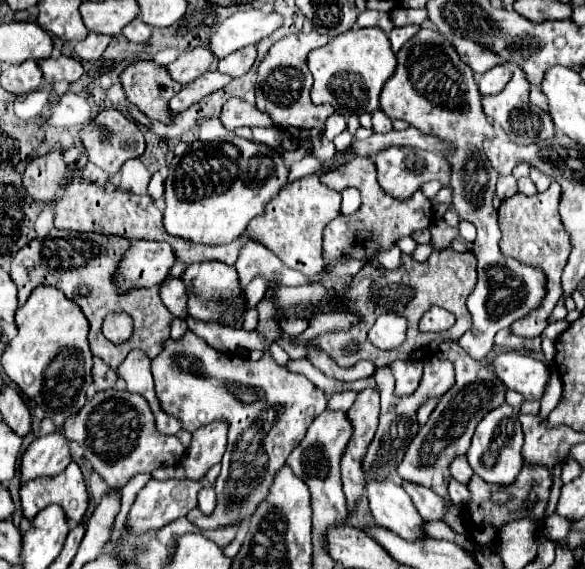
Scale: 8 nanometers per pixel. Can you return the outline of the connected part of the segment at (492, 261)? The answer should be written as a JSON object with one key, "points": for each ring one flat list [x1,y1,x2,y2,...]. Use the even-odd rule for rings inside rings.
{"points":[[421,29,397,51,397,69,383,85,381,109,391,119,405,119,413,127,425,133,435,133,457,145,457,153,447,157,453,165,449,187,453,189,453,207,459,217,477,227,473,253,479,261,479,281,467,299,467,309,473,315,473,329,459,339,459,345,473,359,481,361,493,349,493,337,497,331,507,329,515,319,539,305,545,293,545,275,539,269,521,265,499,251,501,231,497,225,497,209,493,207,497,171,489,165,481,149,481,141,493,137,495,133,481,109,477,81,473,71,469,71,469,67,459,59,451,41,447,41,439,31]]}

